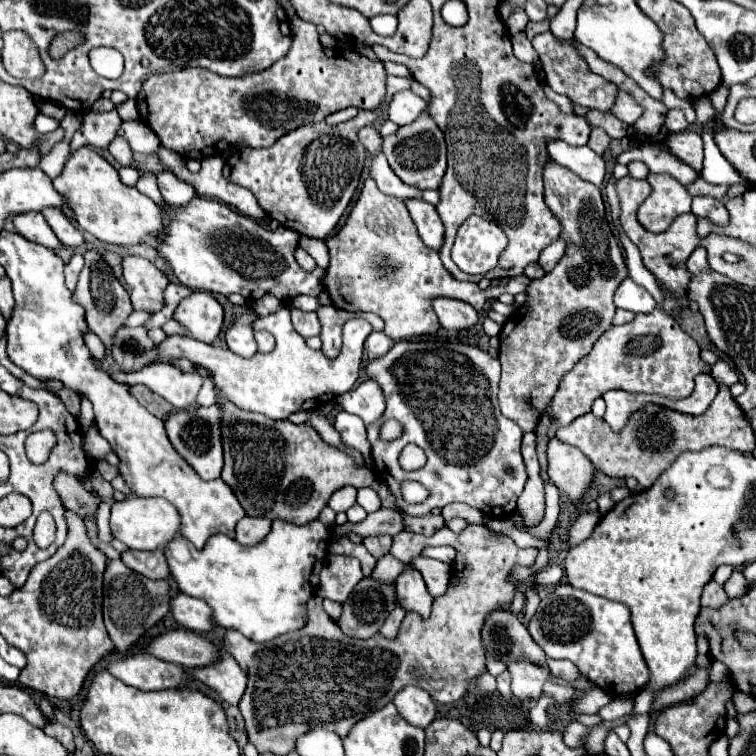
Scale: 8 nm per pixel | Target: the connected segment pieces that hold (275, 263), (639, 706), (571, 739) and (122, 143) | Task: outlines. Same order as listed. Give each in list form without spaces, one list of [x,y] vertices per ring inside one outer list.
[[[195,196],[185,208],[173,210],[167,206],[167,212],[171,216],[171,222],[167,224],[167,236],[163,242],[157,242],[155,248],[157,252],[167,260],[171,266],[175,278],[189,286],[191,290],[207,290],[213,294],[241,294],[247,300],[259,300],[265,294],[273,294],[275,298],[287,302],[299,294],[307,296],[317,296],[323,290],[323,270],[317,268],[313,272],[305,272],[299,268],[299,264],[293,258],[293,252],[297,248],[299,234],[293,232],[291,228],[279,226],[275,232],[261,226],[259,222],[241,216],[227,208],[225,204],[209,198],[199,198]]]
[[[641,692],[641,694],[635,698],[633,712],[627,714],[627,716],[623,716],[623,718],[619,718],[617,724],[625,724],[629,718],[633,718],[633,716],[637,716],[637,714],[647,714],[649,708],[651,708],[651,702],[655,700],[655,696],[657,696],[657,692]]]
[[[571,722],[565,732],[565,740],[569,748],[585,748],[585,738],[589,734],[589,728],[581,722]]]
[[[117,136],[117,138],[109,144],[109,152],[113,154],[113,158],[115,158],[121,166],[137,168],[137,170],[143,174],[143,170],[137,166],[137,162],[135,162],[135,158],[133,158],[133,152],[131,152],[131,148],[129,148],[127,140],[123,140],[121,136]]]

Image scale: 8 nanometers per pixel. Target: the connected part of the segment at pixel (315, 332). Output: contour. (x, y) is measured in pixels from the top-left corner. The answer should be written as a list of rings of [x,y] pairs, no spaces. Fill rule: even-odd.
[[[291,310],[291,320],[293,320],[293,328],[295,328],[303,338],[319,336],[319,332],[321,332],[321,324],[319,324],[315,312]]]

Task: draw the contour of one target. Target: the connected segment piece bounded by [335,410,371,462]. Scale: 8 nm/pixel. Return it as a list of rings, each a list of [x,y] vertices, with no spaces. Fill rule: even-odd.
[[[341,410],[335,418],[335,428],[341,434],[343,442],[355,450],[359,450],[363,454],[363,458],[369,462],[371,458],[371,442],[367,440],[367,432],[365,432],[365,424],[359,416],[353,416],[345,410]]]

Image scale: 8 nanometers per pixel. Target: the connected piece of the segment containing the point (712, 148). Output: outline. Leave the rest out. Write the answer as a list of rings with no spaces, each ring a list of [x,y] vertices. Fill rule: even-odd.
[[[703,128],[703,142],[705,142],[705,162],[703,162],[703,170],[701,176],[709,182],[709,184],[745,184],[749,186],[749,182],[741,180],[741,176],[737,176],[733,172],[733,166],[719,154],[719,148],[713,144],[713,132],[709,128]]]

